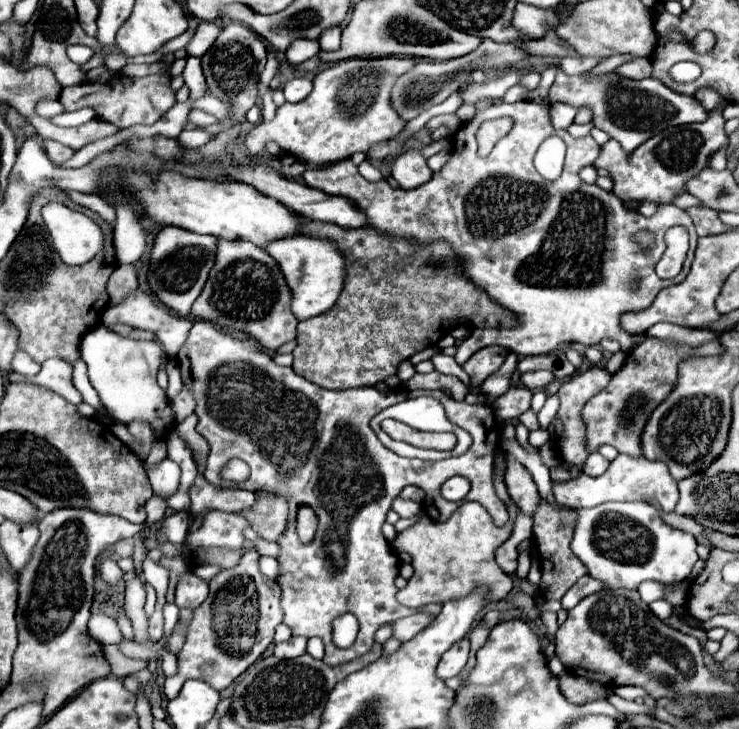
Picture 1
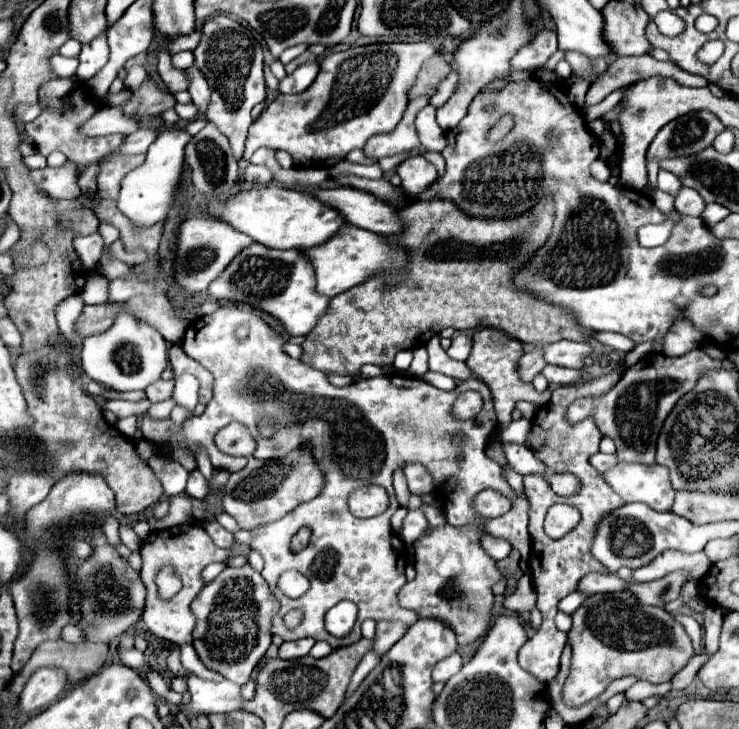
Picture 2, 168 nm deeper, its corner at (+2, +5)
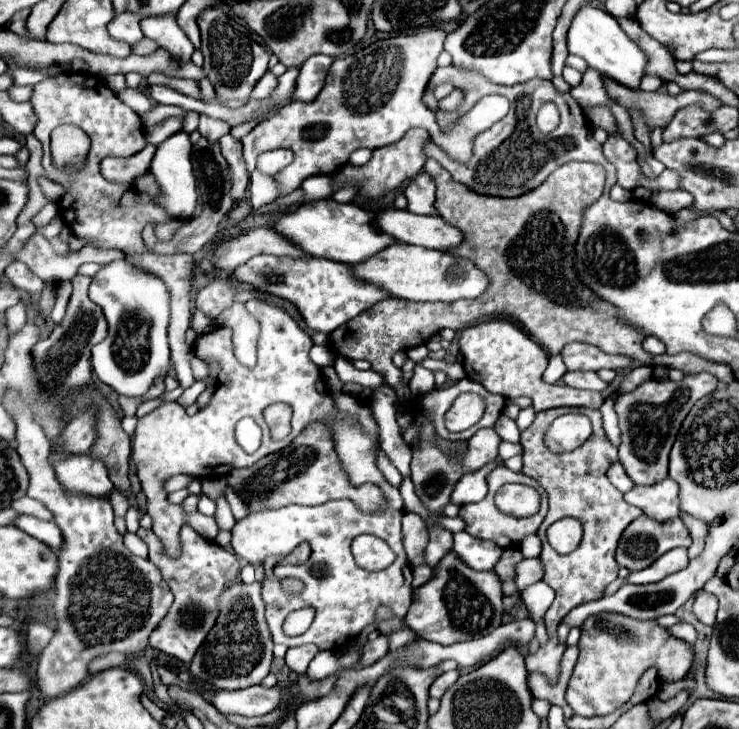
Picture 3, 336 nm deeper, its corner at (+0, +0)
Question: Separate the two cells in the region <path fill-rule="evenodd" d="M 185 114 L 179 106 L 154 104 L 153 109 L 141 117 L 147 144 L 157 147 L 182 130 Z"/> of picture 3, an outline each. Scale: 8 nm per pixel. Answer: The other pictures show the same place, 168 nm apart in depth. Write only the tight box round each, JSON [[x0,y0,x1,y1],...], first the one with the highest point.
[[141,104,185,128],[144,118,184,146]]

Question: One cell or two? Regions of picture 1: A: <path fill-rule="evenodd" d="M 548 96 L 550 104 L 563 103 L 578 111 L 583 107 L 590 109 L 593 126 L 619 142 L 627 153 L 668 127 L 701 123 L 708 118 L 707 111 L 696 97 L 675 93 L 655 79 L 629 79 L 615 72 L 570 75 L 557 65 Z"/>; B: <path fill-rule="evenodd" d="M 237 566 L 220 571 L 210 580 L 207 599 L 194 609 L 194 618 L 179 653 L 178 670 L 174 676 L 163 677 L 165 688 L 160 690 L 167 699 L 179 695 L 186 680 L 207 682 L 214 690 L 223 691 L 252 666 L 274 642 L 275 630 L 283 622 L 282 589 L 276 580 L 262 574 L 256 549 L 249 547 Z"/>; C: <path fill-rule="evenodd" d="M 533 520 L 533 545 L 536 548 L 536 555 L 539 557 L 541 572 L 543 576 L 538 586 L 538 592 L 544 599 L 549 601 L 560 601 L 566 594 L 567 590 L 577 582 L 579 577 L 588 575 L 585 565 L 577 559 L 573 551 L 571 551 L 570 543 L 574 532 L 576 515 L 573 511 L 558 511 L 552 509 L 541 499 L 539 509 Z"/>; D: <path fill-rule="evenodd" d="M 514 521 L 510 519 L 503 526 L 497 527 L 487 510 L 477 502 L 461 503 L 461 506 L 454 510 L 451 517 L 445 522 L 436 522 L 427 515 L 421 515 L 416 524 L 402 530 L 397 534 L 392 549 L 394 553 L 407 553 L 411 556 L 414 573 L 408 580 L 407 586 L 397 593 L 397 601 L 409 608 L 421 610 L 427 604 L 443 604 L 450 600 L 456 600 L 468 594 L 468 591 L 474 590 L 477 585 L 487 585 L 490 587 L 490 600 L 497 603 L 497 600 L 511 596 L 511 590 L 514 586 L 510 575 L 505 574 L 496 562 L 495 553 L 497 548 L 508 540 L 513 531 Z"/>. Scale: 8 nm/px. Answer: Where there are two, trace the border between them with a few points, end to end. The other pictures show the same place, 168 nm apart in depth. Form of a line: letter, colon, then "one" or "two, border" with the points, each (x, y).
A: one
B: one
C: one
D: one

